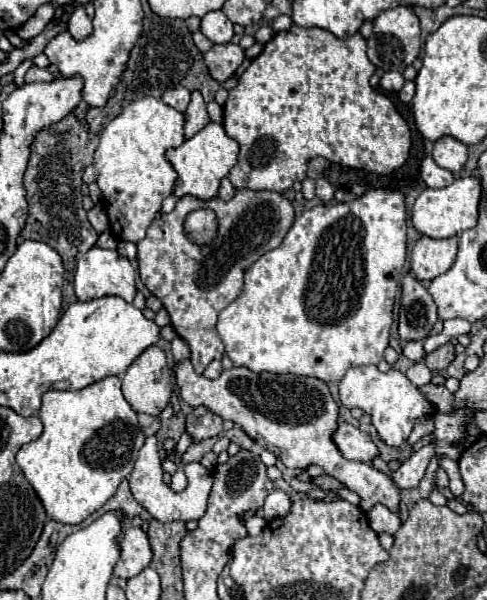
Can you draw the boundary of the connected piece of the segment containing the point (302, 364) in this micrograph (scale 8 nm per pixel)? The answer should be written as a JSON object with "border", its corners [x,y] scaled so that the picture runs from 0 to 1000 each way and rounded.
{"border":[[[776,313],[776,317],[743,323],[739,330],[723,333],[723,337],[698,337],[698,340],[678,340],[678,343],[657,340],[657,343],[628,350],[616,363],[604,367],[604,373],[591,383],[579,407],[571,413],[546,420],[538,430],[530,430],[513,443],[513,450],[505,450],[501,487],[448,523],[444,550],[448,550],[448,560],[456,563],[468,597],[480,603],[480,610],[501,610],[517,620],[645,627],[665,637],[698,637],[706,630],[710,617],[723,610],[776,607],[780,600],[789,600],[789,580],[797,577],[801,543],[805,543],[805,513],[809,513],[813,480],[821,470],[821,453],[825,453],[830,437],[834,437],[834,343],[830,343],[830,323],[821,317]]]}

